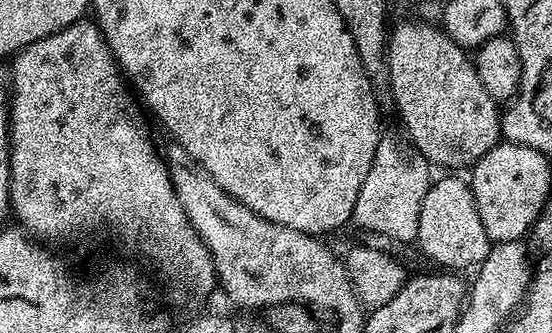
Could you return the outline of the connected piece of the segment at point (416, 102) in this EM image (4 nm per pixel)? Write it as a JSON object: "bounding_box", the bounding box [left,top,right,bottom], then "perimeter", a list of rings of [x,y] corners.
{"bounding_box":[387,23,501,169],"perimeter":[[[399,23],[390,28],[387,36],[387,81],[389,84],[389,92],[391,91],[391,99],[395,102],[395,107],[399,110],[399,119],[403,122],[403,127],[407,130],[407,135],[411,138],[411,143],[428,159],[431,163],[436,163],[439,167],[447,167],[443,169],[459,169],[455,167],[470,168],[481,157],[485,157],[485,153],[489,153],[501,142],[501,111],[496,100],[485,89],[485,85],[481,85],[481,77],[475,72],[475,65],[472,56],[468,54],[462,47],[458,47],[447,35],[447,32],[438,26],[430,27],[427,23]]]}

